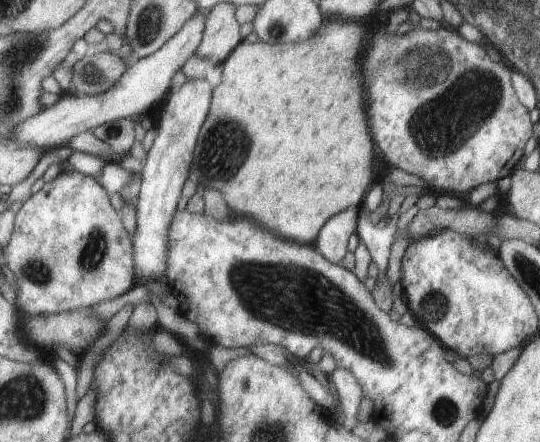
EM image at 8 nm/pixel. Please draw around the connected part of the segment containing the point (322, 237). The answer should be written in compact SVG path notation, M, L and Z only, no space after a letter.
M360 206L350 207L330 218L316 236L315 246L332 264L342 265L348 252L348 238L356 233Z

